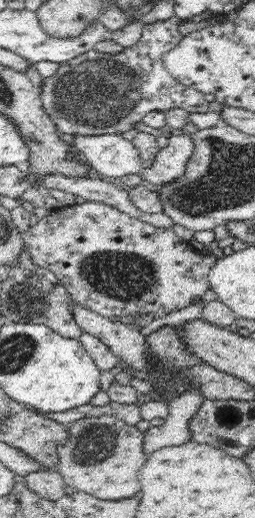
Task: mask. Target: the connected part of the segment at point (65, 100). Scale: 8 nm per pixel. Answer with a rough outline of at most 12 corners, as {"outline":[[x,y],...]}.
{"outline":[[186,20],[143,24],[117,54],[58,64],[40,99],[56,132],[120,135],[148,113],[210,112],[161,57]]}

